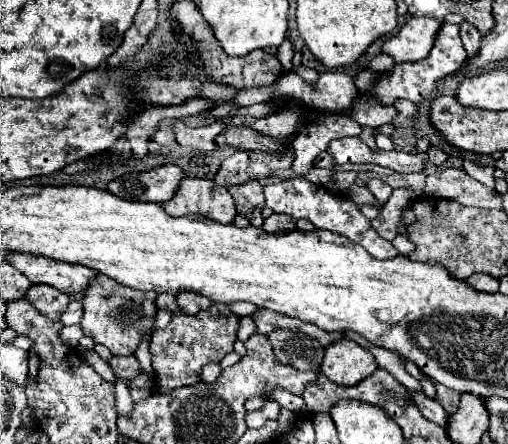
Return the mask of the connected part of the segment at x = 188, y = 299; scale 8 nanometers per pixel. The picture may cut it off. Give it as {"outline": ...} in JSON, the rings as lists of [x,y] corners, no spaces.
{"outline":[[[180,293],[180,295],[176,295],[176,299],[178,299],[178,307],[188,315],[194,315],[202,309],[212,307],[212,301],[204,295],[198,295],[198,293]]]}

